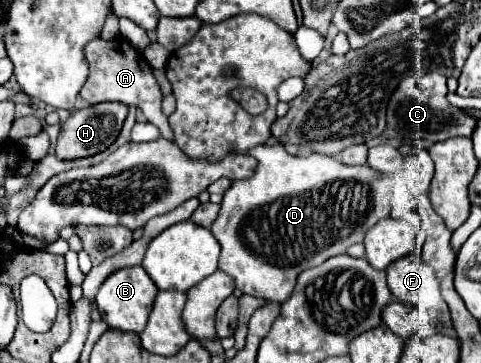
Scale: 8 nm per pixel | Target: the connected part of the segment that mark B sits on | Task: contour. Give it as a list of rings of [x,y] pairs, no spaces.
[[[127,266],[127,268],[119,268],[111,276],[107,276],[107,280],[101,284],[101,288],[97,292],[95,302],[99,306],[101,318],[111,328],[141,334],[147,324],[147,318],[153,308],[153,300],[155,300],[157,292],[159,290],[157,290],[155,282],[149,278],[149,274],[145,272],[143,266]]]

